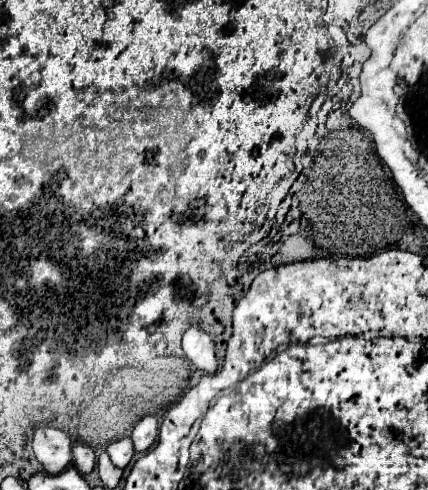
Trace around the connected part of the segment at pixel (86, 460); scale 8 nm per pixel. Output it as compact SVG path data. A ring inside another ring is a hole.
M76 444L74 446L74 466L78 468L80 474L92 472L94 460L96 460L96 456L88 444Z

